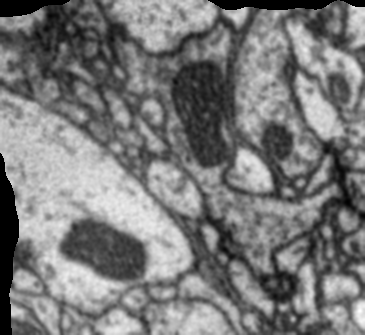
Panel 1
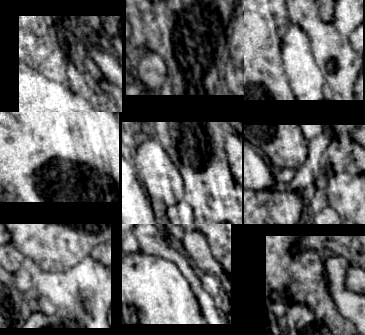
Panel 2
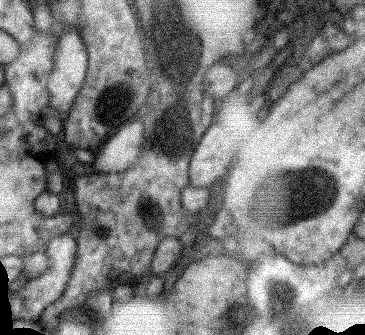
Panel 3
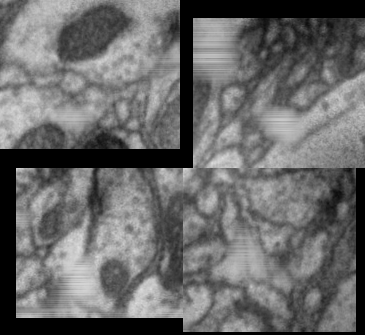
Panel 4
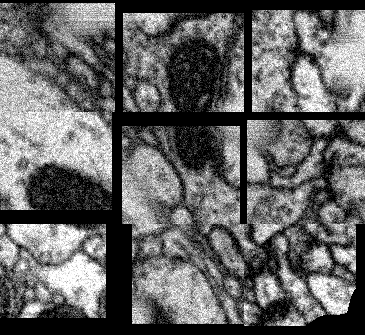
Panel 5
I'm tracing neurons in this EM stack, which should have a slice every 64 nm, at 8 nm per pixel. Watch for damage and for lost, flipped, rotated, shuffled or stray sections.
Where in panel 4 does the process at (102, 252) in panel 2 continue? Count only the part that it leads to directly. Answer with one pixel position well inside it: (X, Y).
(71, 84)

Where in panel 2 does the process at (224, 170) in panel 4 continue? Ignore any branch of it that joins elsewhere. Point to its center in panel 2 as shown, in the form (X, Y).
(188, 28)

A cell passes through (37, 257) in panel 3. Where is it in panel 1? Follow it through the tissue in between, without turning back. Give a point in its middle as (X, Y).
(333, 288)

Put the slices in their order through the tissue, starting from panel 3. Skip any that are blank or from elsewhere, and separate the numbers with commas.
3, 2, 5, 1, 4

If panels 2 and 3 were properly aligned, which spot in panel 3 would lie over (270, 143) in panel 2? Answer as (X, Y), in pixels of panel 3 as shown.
(102, 125)

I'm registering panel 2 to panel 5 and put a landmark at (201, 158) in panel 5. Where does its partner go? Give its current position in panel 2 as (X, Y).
(202, 153)

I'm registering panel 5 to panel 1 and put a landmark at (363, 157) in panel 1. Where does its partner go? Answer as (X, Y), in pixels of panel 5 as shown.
(352, 153)

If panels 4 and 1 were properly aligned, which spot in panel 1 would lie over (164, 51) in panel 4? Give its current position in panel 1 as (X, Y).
(38, 278)

